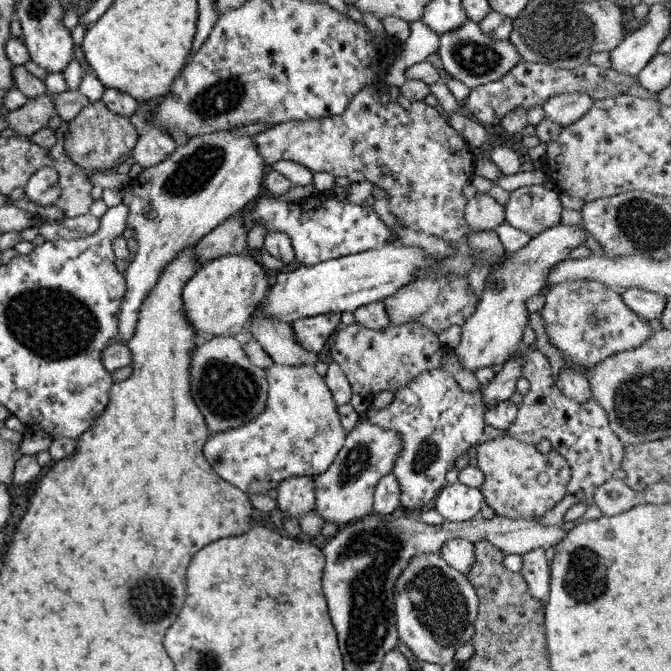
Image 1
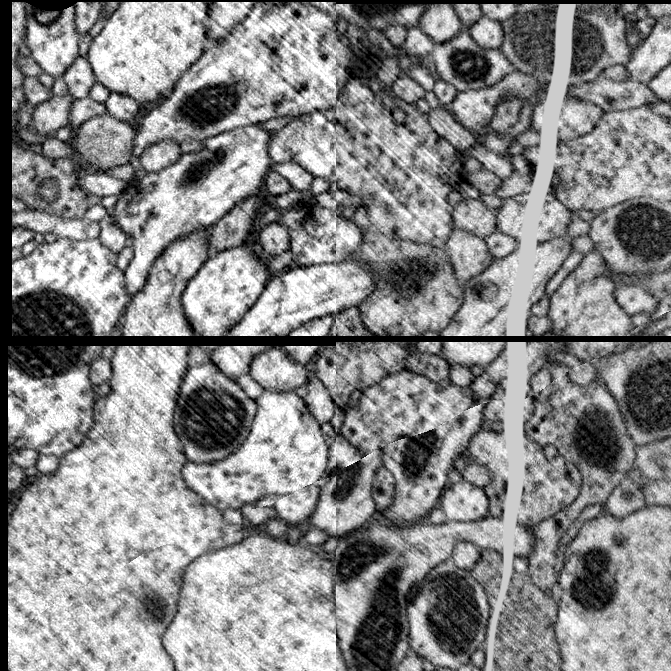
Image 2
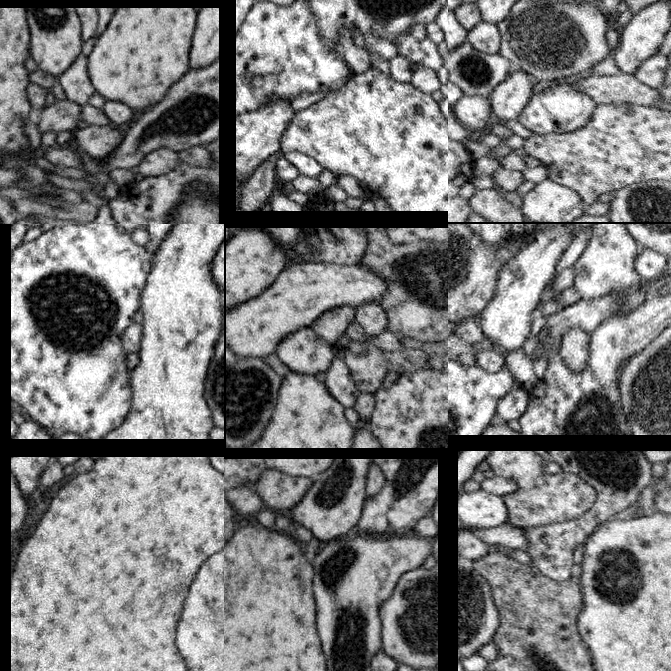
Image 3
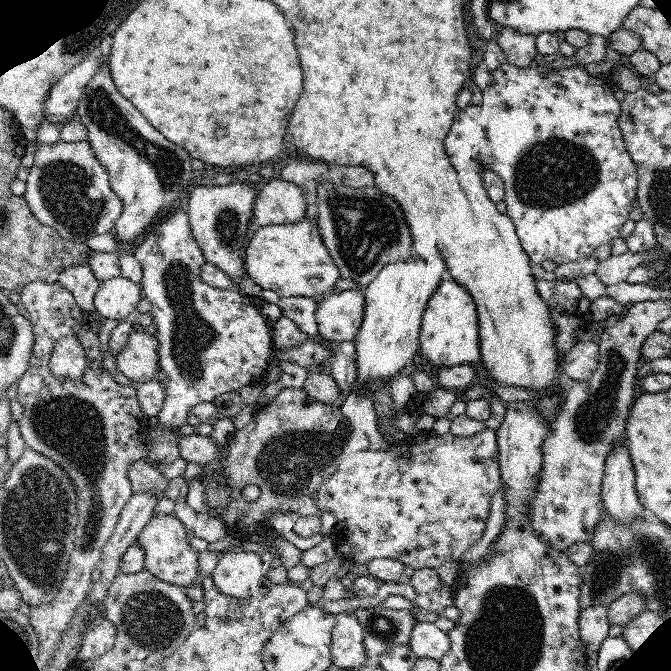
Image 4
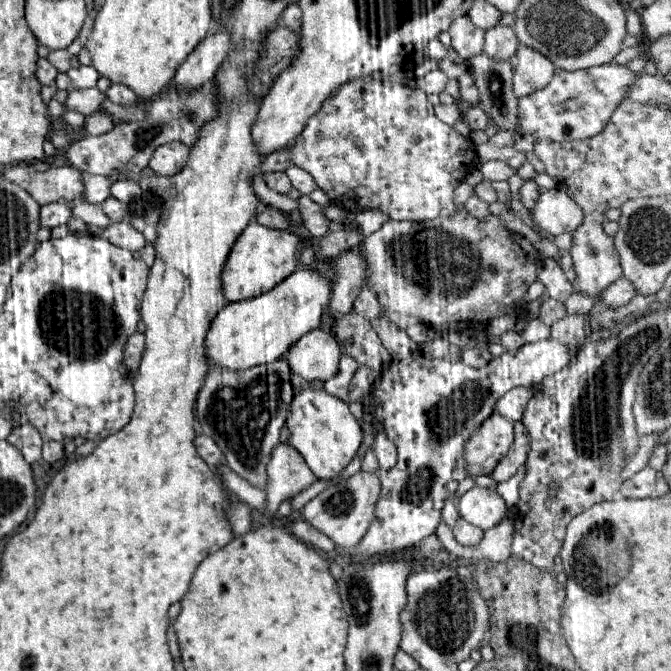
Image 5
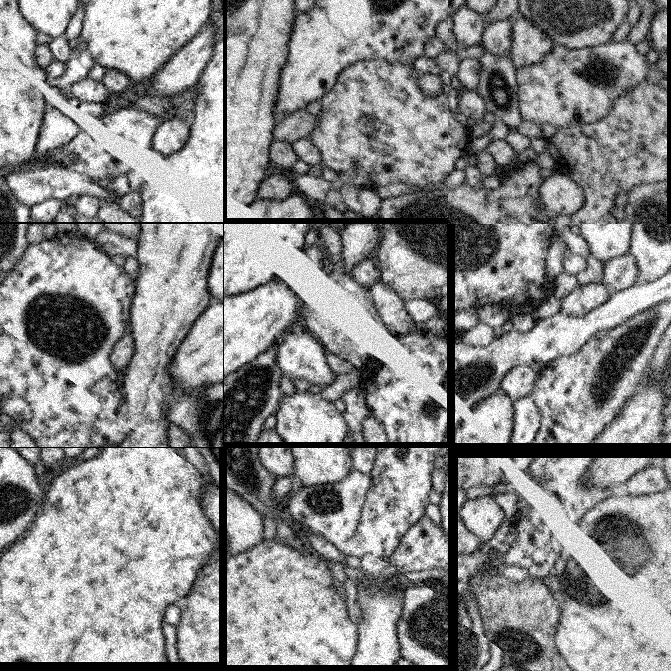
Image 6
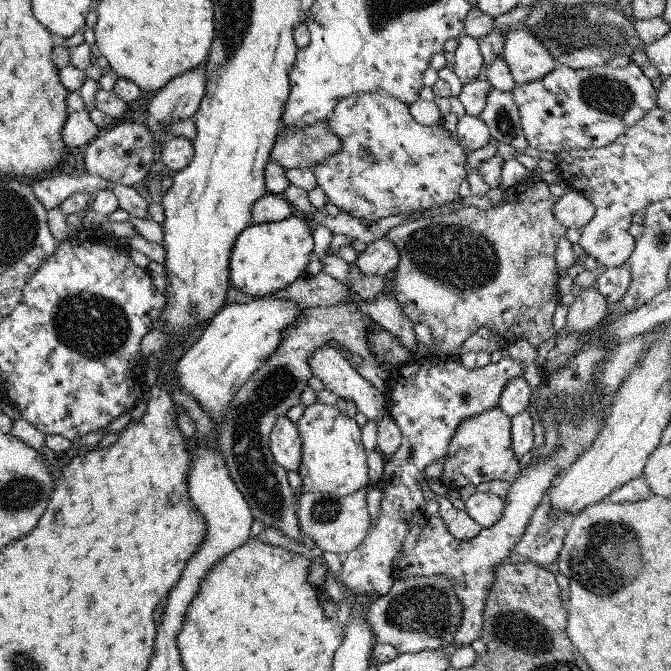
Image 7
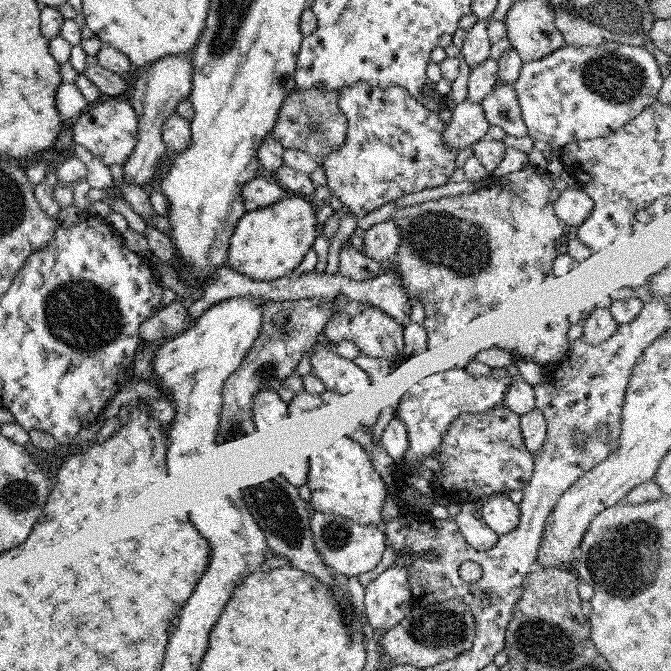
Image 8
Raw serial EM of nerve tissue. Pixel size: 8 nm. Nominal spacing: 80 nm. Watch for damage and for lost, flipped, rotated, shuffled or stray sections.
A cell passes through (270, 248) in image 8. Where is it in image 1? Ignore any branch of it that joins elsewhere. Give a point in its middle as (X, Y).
(221, 299)

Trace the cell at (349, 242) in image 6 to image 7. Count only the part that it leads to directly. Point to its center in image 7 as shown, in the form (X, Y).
(380, 259)

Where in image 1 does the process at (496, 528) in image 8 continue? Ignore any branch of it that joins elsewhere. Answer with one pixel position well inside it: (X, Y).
(459, 503)

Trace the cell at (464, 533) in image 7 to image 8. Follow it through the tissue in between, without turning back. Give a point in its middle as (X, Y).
(478, 534)

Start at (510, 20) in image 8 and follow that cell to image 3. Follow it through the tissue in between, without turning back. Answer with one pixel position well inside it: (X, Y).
(506, 103)

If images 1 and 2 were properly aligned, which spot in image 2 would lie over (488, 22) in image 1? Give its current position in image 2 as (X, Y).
(479, 27)

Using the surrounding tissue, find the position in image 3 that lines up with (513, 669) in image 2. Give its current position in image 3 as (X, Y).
(520, 662)

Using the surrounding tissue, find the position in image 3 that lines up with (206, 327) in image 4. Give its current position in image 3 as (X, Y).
(427, 433)

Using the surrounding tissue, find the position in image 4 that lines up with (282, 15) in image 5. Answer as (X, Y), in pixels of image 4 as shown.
(579, 545)

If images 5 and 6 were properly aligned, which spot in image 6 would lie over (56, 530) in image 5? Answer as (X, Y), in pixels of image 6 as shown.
(52, 537)

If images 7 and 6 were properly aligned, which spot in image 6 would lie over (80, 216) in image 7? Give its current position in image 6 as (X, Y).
(61, 216)

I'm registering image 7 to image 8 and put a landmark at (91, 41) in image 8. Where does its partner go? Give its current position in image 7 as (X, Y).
(104, 70)

